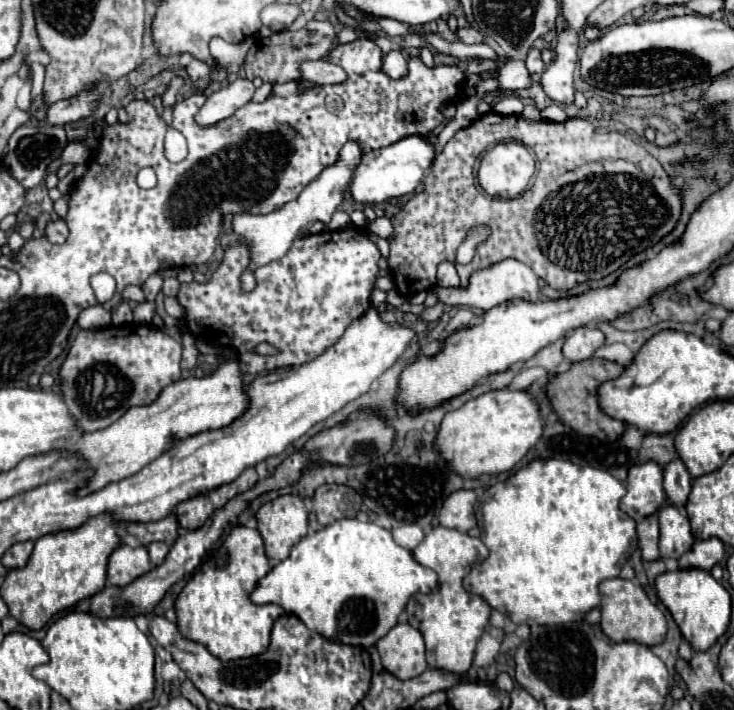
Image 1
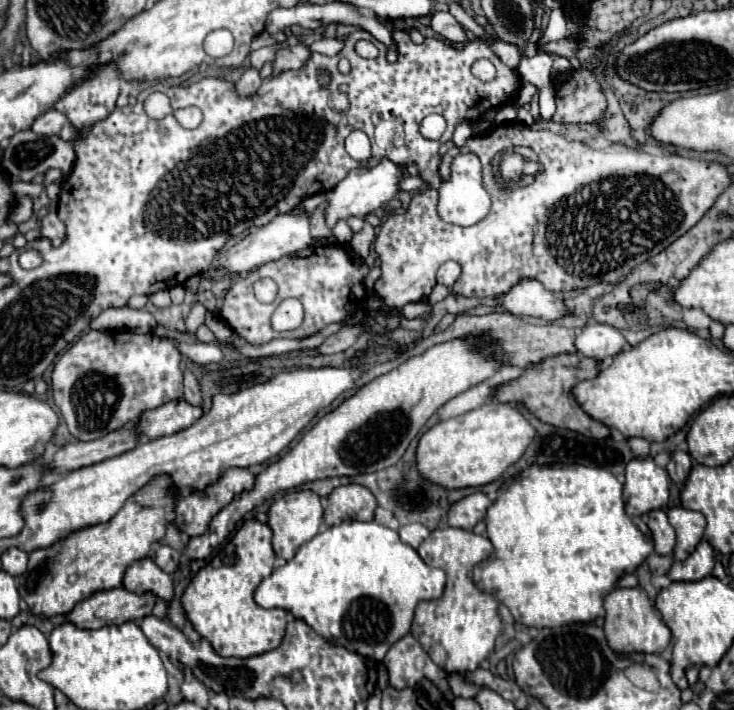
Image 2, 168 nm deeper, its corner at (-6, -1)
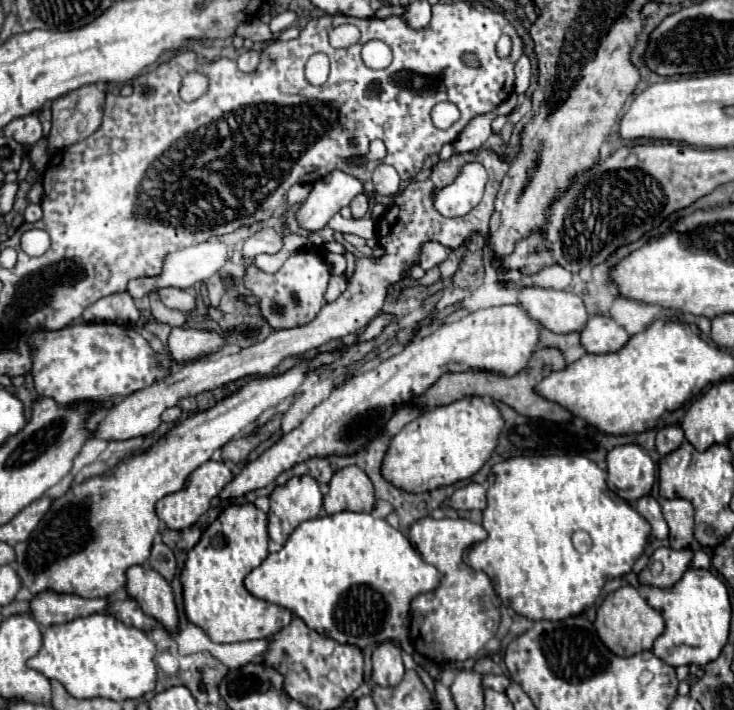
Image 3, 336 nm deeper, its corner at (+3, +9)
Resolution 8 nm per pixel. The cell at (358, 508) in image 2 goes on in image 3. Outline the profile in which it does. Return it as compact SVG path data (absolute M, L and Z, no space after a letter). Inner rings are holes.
M346 466L338 470L330 482L330 492L324 496L324 510L336 512L372 512L374 488L370 478L358 466Z

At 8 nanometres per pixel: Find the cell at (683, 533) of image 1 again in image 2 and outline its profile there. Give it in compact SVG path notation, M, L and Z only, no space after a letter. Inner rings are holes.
M671 508L667 512L669 524L673 524L677 534L677 544L673 550L675 560L685 560L693 552L693 548L703 538L705 530L705 516L701 512L693 512L687 508Z

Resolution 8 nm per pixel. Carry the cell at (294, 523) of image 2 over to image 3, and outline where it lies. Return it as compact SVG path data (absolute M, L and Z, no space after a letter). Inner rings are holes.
M294 476L286 484L276 486L270 494L270 512L268 512L268 534L276 544L284 544L292 530L310 518L316 518L322 510L322 492L318 482L312 476Z

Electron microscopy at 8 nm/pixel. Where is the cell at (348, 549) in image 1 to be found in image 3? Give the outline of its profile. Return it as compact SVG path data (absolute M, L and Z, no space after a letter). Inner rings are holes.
M340 512L302 522L280 552L268 554L268 558L244 578L244 586L252 596L288 608L294 616L302 618L308 628L340 644L366 648L384 640L400 640L402 648L412 654L414 648L408 640L410 602L414 596L432 592L438 586L438 570L426 564L408 538L386 520L366 512Z

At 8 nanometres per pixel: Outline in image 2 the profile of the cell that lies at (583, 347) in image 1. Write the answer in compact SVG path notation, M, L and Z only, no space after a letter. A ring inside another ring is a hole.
M599 322L587 324L583 330L579 330L575 338L577 352L595 360L603 360L607 356L619 354L623 346L625 346L623 334L617 328Z

